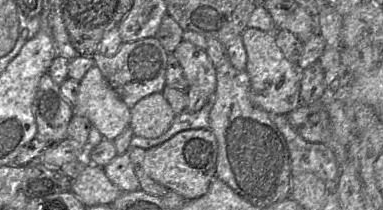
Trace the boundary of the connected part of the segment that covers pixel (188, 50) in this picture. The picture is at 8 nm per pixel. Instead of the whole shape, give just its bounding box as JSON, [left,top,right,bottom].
[172,40,217,95]

